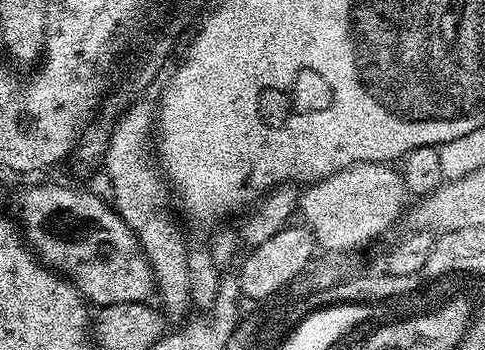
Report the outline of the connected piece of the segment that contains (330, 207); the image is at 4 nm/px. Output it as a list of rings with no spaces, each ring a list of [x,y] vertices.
[[[360,162],[320,182],[311,183],[300,195],[298,210],[301,215],[304,213],[303,225],[311,230],[312,237],[316,239],[316,245],[321,251],[348,250],[390,229],[392,221],[399,216],[400,209],[401,214],[405,209],[404,198],[406,199],[406,191],[399,169],[382,162]]]

